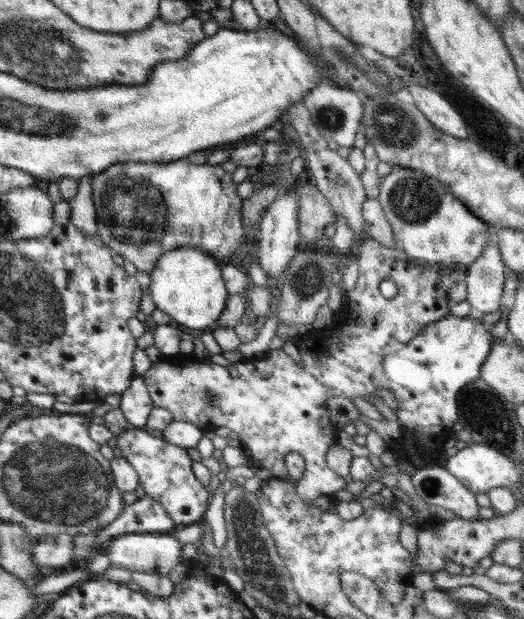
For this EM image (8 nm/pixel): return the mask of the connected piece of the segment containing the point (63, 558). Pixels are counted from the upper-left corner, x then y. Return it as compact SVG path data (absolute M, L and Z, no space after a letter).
M66 534L44 537L40 544L32 546L32 562L42 567L64 568L72 561L73 537Z

